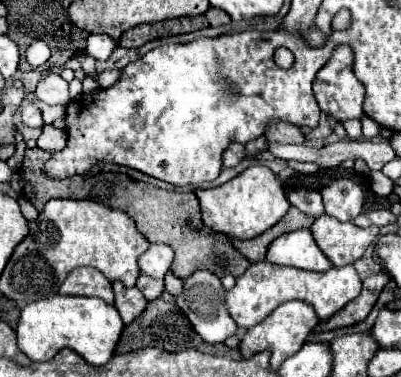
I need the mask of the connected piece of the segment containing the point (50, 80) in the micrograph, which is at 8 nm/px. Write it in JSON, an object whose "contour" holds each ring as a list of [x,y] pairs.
{"contour":[[[46,74],[38,86],[36,86],[36,98],[46,102],[46,104],[68,104],[70,102],[70,92],[68,92],[68,82],[58,76],[58,74]]]}

